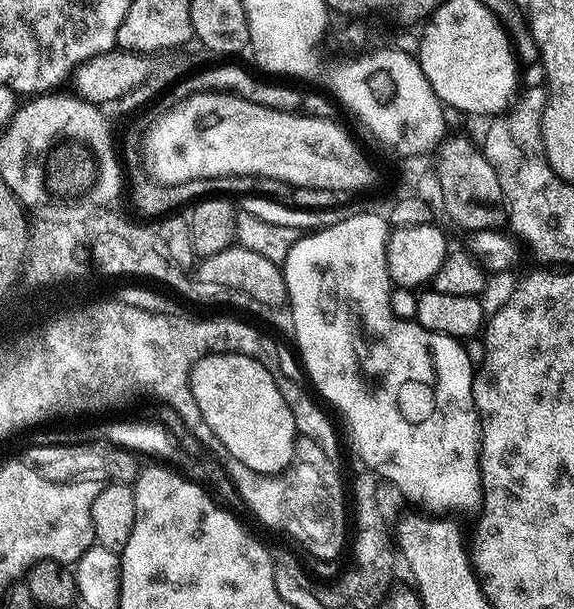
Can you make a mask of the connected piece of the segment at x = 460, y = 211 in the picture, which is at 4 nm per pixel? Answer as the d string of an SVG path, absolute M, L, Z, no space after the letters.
M455 134L450 138L442 141L441 147L438 149L437 167L439 172L439 188L442 192L442 199L447 204L447 212L451 215L451 220L455 224L460 224L466 230L474 230L476 228L490 228L499 226L505 220L505 201L503 191L501 190L501 182L497 182L497 174L493 170L493 166L489 166L489 162L483 156L482 151L471 140L466 140L463 136Z

